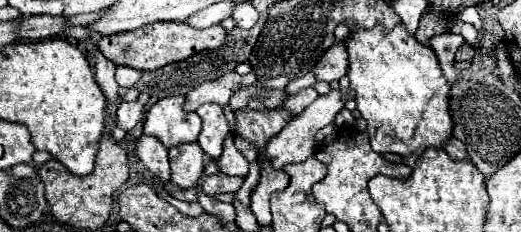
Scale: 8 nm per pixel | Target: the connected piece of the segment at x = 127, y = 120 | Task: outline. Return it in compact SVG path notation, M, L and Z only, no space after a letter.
M121 100L119 108L117 108L117 126L121 126L123 130L133 130L139 120L143 116L143 104L139 100L133 100L133 102L127 102L127 100Z

